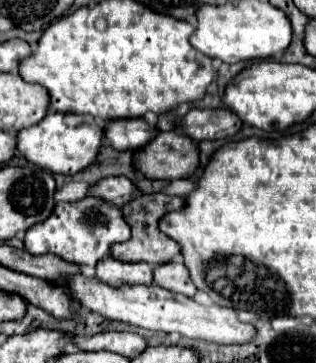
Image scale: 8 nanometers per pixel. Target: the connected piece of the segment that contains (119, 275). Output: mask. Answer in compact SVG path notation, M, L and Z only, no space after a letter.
M104 258L96 266L96 278L110 286L122 284L152 284L152 266L146 262L122 262L116 258Z

